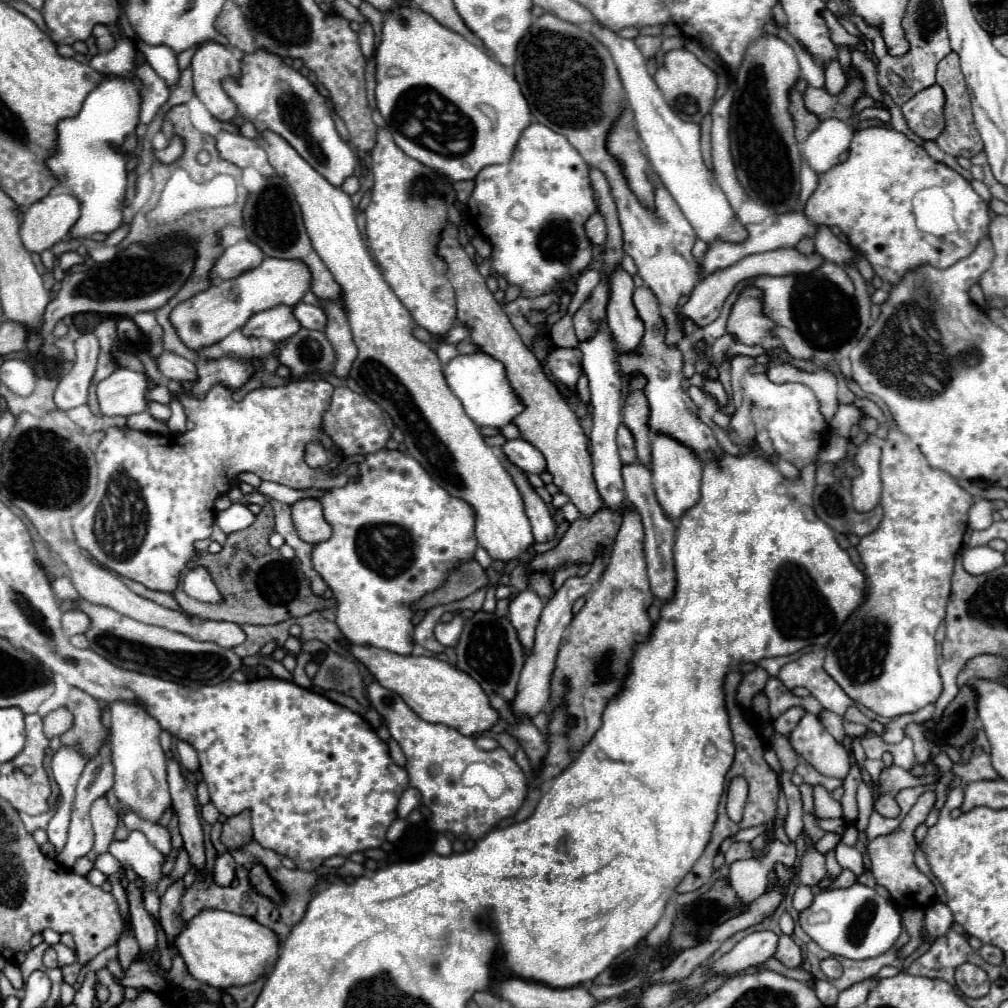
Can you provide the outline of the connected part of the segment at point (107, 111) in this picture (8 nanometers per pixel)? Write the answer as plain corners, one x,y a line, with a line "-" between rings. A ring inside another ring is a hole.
106,75
104,81
86,97
80,115
58,123
58,149
48,159
48,169
60,179
62,187
68,187
82,201
82,217
72,227
70,237
90,237
92,233
112,233
122,225
122,199
126,193
126,159
118,153
118,145
138,125
136,119
136,83

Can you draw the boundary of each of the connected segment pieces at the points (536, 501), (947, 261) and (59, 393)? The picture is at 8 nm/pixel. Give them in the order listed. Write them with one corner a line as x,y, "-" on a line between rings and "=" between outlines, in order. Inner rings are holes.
504,457
504,463
506,463
506,469
508,473
514,477
514,483
516,487
520,489
522,493
522,499
524,499
524,505
526,505
526,515
532,523
532,533
534,533
534,539
536,541
550,541
554,539
554,533
556,533
556,523
546,507
546,503
542,501
542,497
534,491
534,487
528,483
528,477
514,465
510,463
506,457
=
868,127
854,133
854,139
850,143
850,157
844,163
838,163
836,167
832,167
832,171
826,171
824,175
820,175
820,185
808,199
804,213
794,211
792,215
770,215
762,223
750,223
748,239
744,243
728,243
728,241
712,243
706,251
706,257
702,259
702,271
712,273
720,267
730,267
732,263
740,261
744,255
774,251
778,247
794,247
802,237
812,237
820,223
828,227
834,227
834,225
840,227
840,231
848,237
848,241
870,261
874,273
882,281
894,285
902,279
904,271
910,271
912,267
920,267
928,263
944,269
968,257
976,247
978,239
988,233
990,213
988,213
988,203
970,187
970,183
960,173
956,173
944,163
936,163
920,145
910,141
904,133
898,133
890,127
-
936,185
946,189
948,197
954,201
952,217
958,229
942,237
934,235
934,239
924,239
924,235
916,235
916,217
912,213
912,199
920,189
936,187
=
84,333
76,341
76,361
70,373
66,373
54,393
58,409
68,411
72,407
84,405
88,401
88,387
96,371
100,345
94,333

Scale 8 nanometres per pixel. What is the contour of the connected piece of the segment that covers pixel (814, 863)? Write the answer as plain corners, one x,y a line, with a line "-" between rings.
806,837
808,841
808,851
804,853
802,861
800,861
800,871
798,871
798,881
802,885
808,885
808,887
816,887
824,877
826,877
826,861
824,861
824,855
818,853
814,847
812,847
812,839

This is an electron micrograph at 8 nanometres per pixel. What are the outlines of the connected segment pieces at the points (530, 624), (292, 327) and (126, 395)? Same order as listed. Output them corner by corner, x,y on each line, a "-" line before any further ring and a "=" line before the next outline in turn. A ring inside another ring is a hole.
532,589
518,591
510,599
508,619
514,625
526,653
530,653
534,647
534,631
536,631
542,609
544,609
544,601
=
276,305
262,313
250,317
250,321
242,327
244,335
266,337
274,343
280,343
292,337
300,329
298,319
294,317
294,307
290,305
=
116,369
108,379
98,383
98,403
100,411
104,415
134,415
146,411
146,389
150,387
150,381
144,373
136,373
130,369

